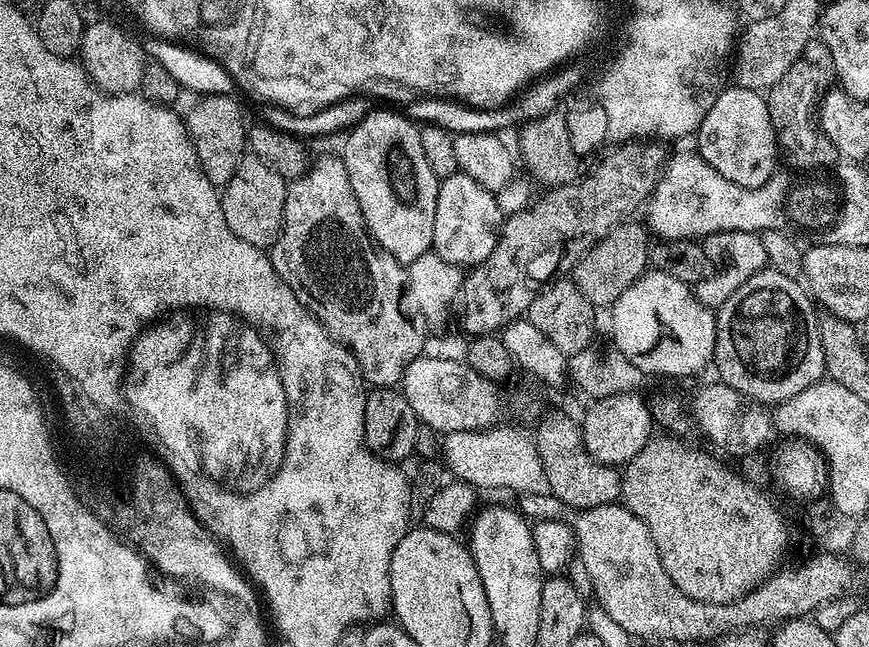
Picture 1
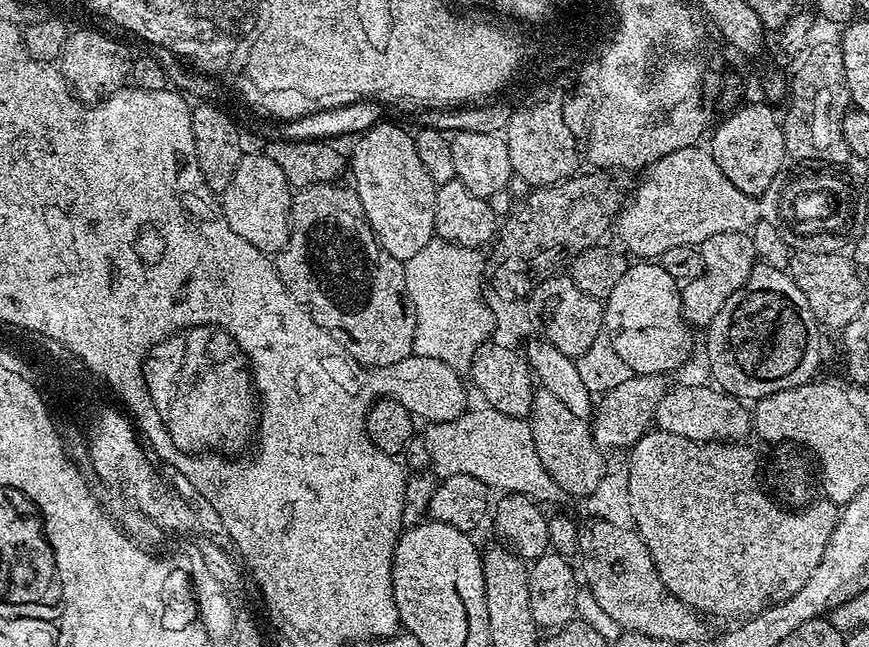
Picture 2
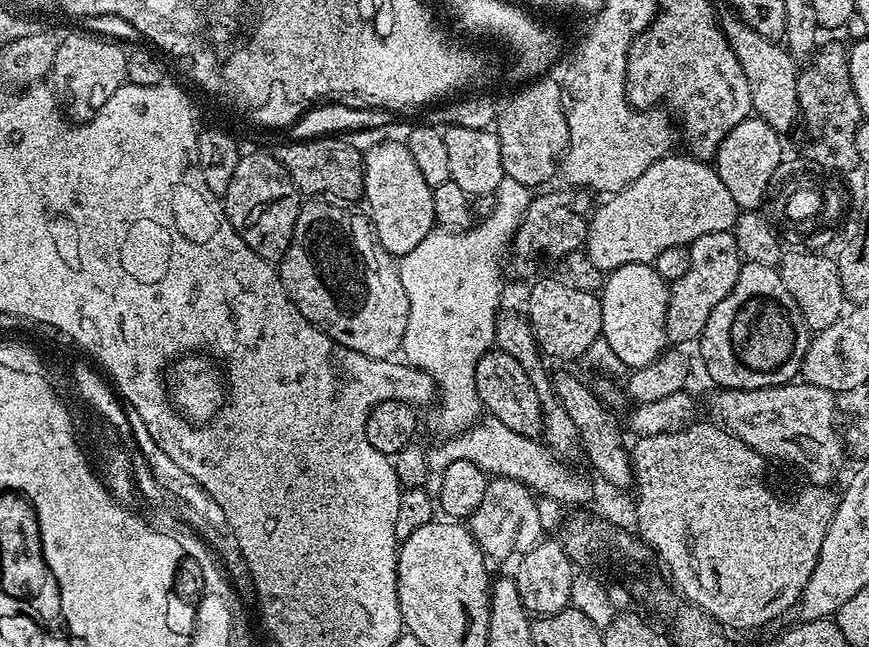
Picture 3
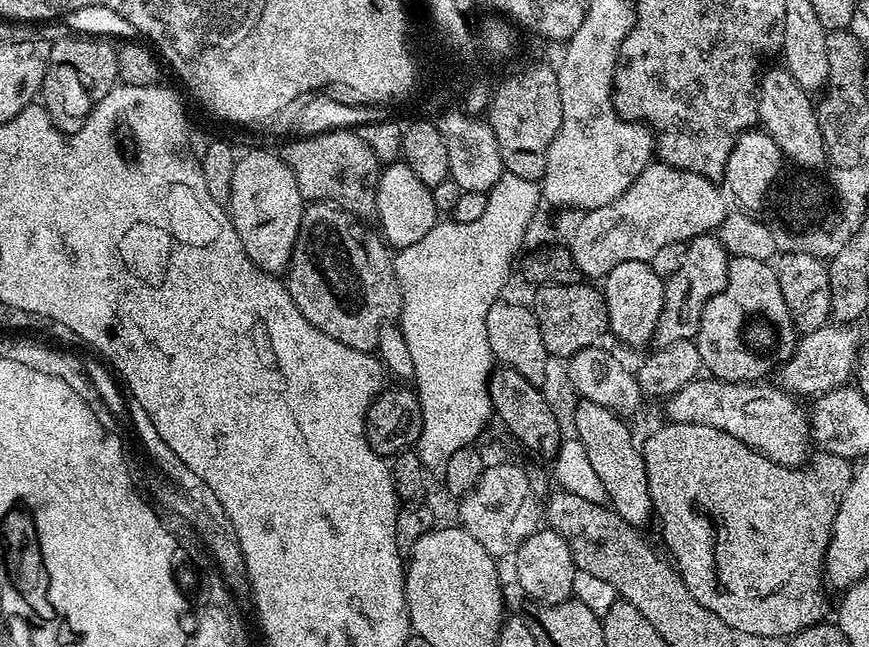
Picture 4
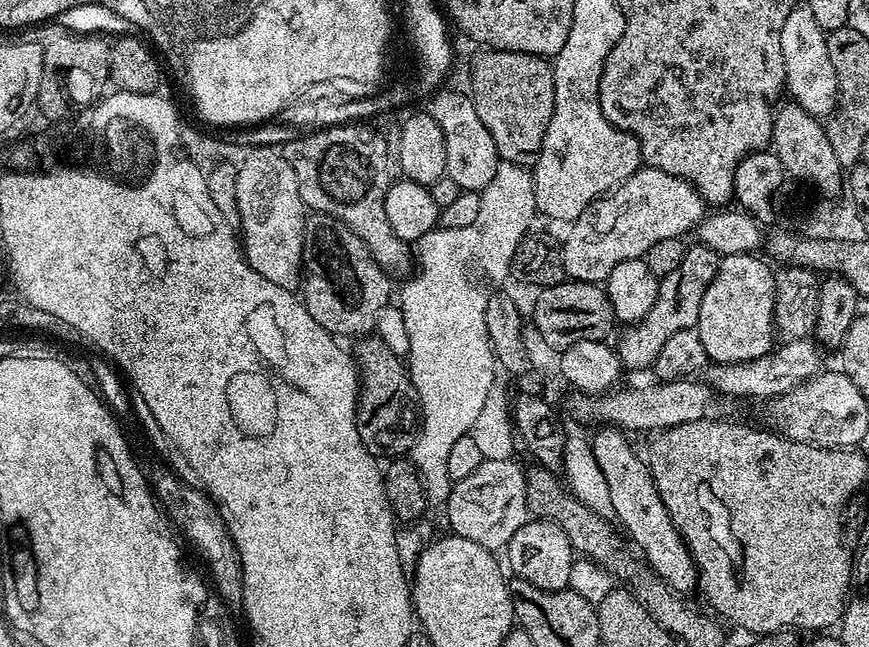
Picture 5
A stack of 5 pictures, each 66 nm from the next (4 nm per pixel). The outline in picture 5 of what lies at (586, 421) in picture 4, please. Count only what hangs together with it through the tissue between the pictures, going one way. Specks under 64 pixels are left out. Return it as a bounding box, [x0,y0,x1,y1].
[590,426,698,594]

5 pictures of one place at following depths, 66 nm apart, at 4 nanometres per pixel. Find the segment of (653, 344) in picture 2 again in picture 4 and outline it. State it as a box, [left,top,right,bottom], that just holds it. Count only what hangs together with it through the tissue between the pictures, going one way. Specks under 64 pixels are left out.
[602,262,665,348]

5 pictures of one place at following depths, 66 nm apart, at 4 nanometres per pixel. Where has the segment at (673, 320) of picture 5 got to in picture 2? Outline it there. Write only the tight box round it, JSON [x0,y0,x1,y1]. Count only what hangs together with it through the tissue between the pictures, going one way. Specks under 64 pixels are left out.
[680,232,758,330]

